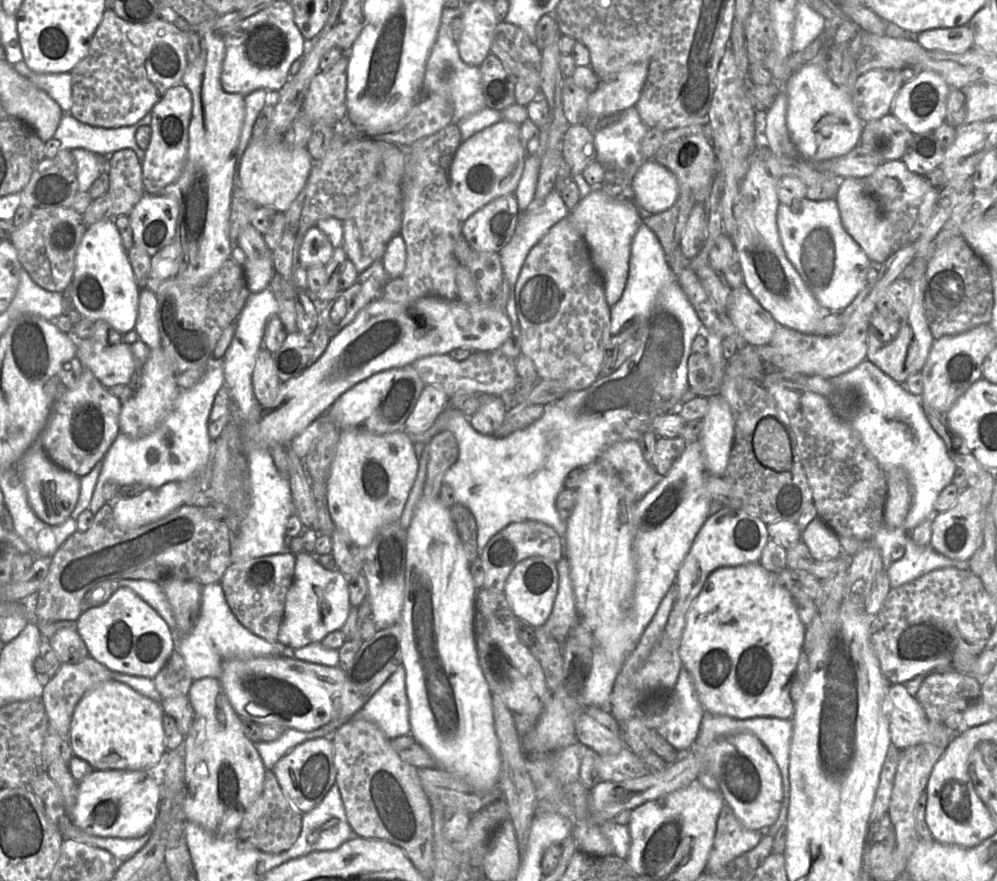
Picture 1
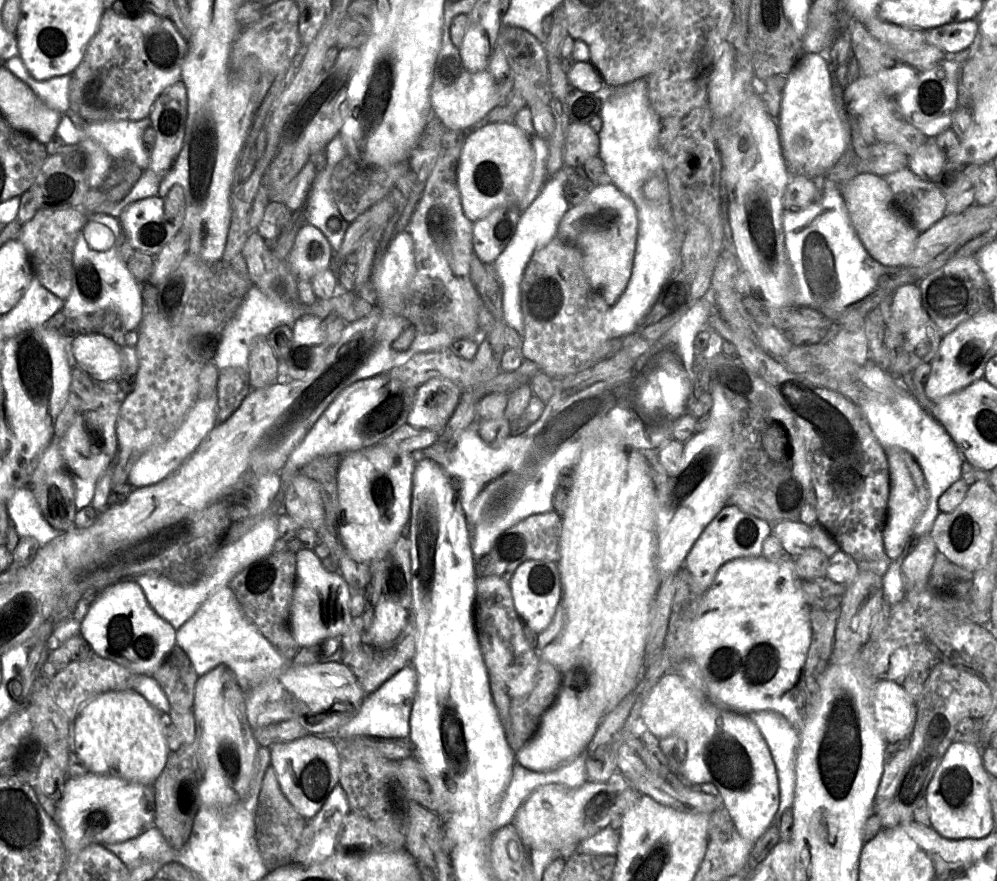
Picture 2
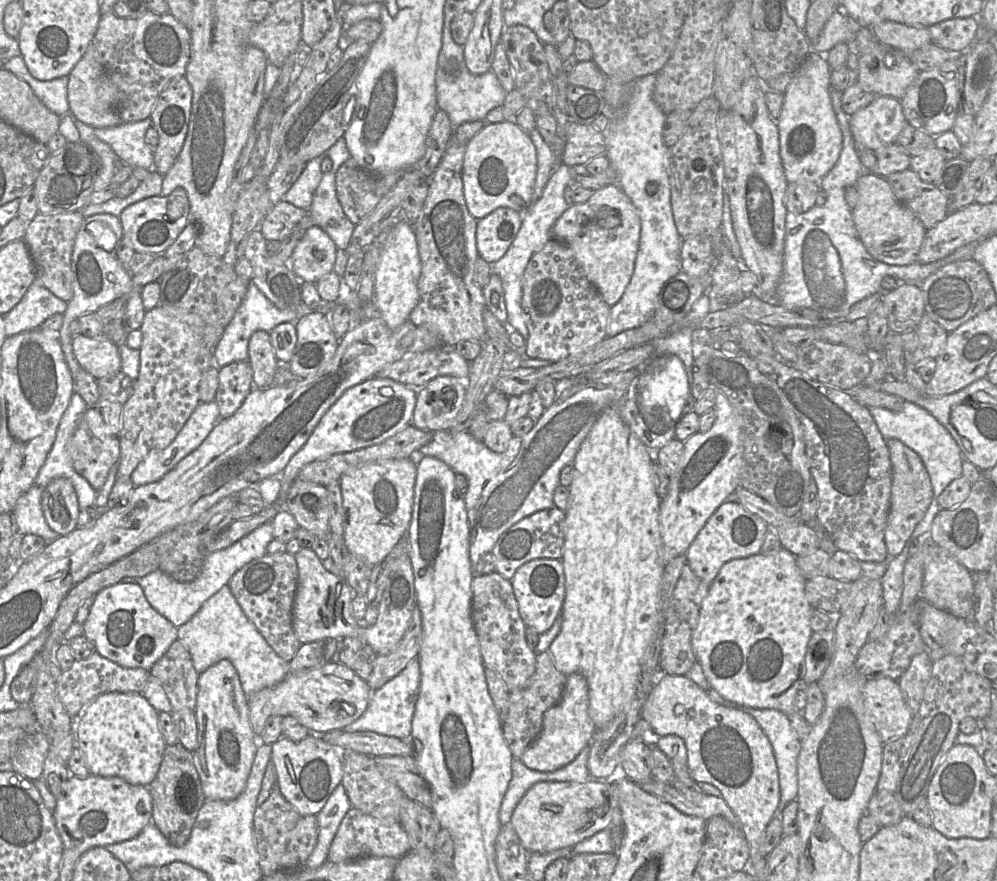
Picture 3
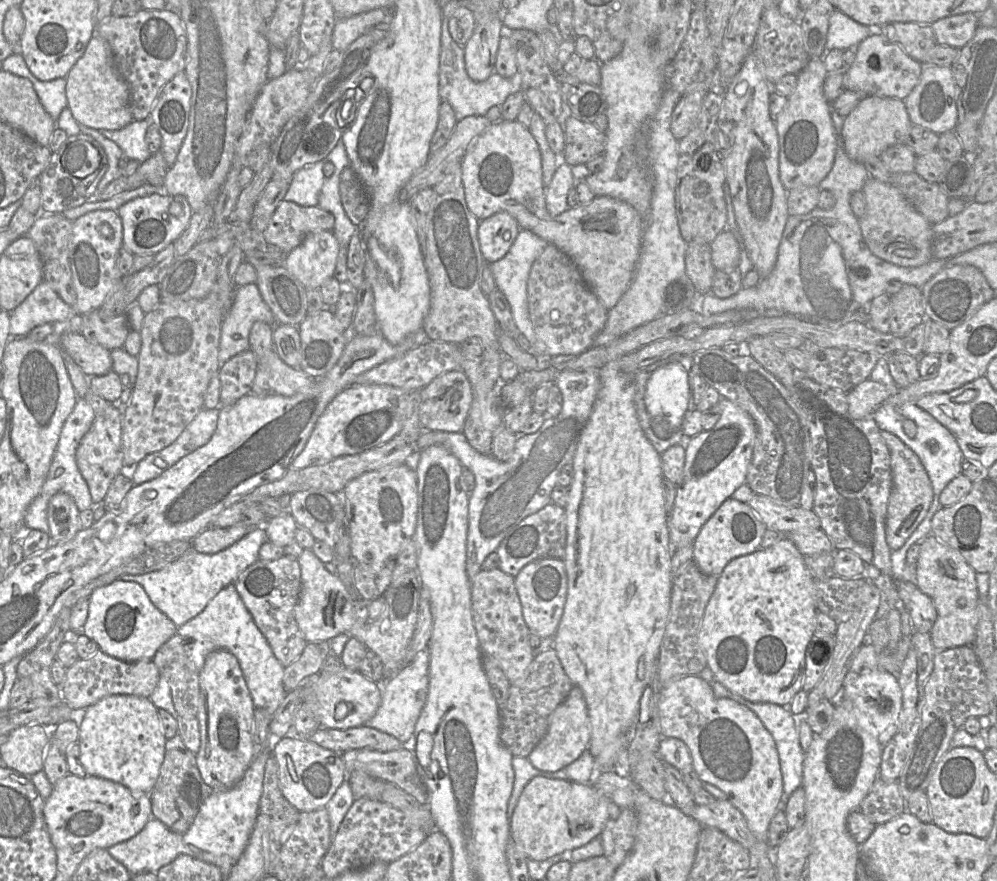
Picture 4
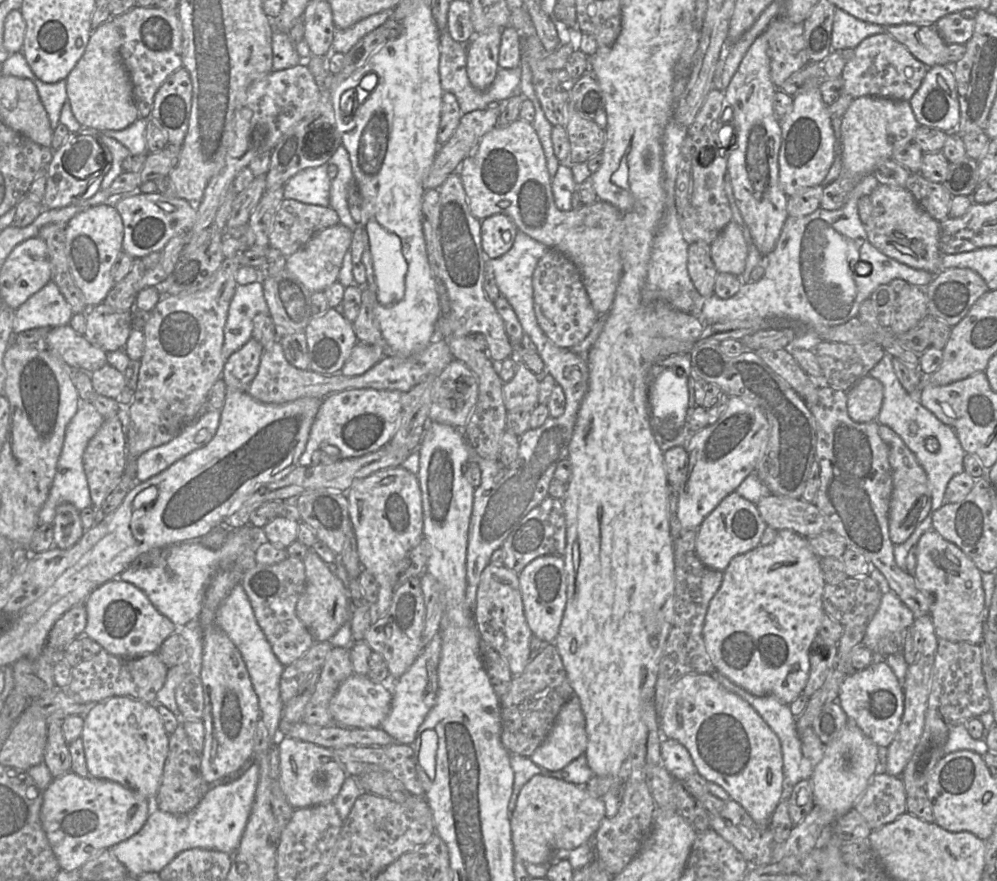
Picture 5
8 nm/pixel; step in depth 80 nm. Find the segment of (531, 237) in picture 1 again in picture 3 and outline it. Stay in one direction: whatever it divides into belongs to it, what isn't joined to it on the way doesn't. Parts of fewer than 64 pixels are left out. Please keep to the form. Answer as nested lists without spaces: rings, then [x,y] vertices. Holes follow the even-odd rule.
[[[559,162],[544,187],[541,197],[535,200],[525,212],[521,213],[521,227],[507,252],[501,259],[491,264],[492,273],[497,274],[502,281],[508,315],[505,325],[510,330],[518,331],[525,342],[529,338],[529,332],[527,328],[527,315],[522,308],[522,279],[531,257],[539,252],[547,242],[554,239],[552,237],[553,225],[570,207],[564,198],[564,190],[571,182],[571,179],[571,168]]]

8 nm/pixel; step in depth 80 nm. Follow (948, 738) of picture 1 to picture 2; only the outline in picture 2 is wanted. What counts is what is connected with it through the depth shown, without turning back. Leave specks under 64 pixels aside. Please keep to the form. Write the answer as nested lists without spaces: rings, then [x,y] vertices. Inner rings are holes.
[[[877,680],[873,704],[877,727],[887,743],[911,736],[917,717],[916,702],[901,684]]]

